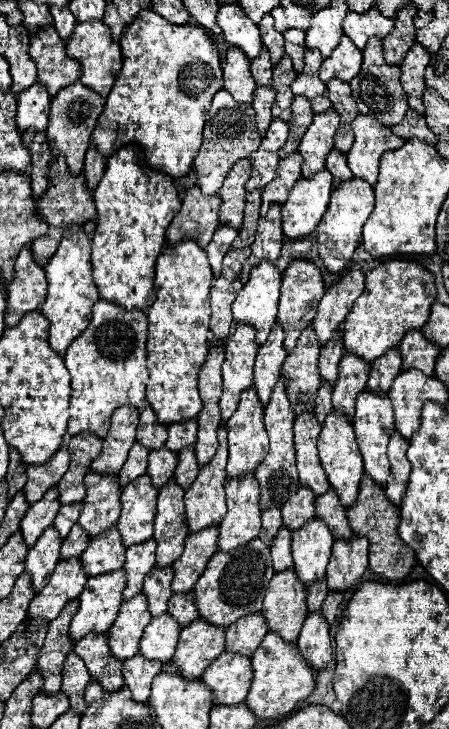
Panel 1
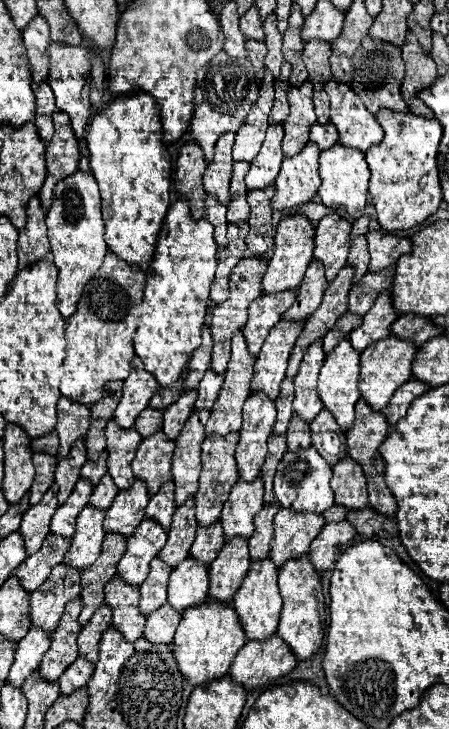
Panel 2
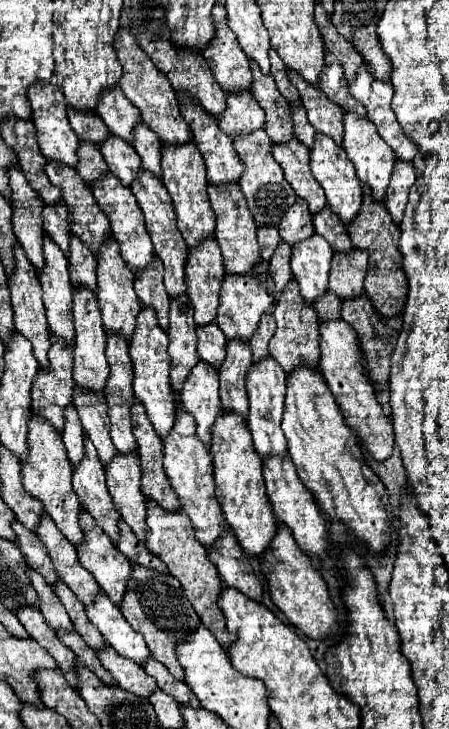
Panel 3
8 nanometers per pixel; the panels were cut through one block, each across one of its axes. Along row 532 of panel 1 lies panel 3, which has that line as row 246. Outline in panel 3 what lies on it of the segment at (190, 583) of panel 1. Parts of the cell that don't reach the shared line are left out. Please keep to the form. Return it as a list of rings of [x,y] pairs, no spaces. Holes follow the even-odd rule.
[[[214,238],[202,240],[198,246],[188,248],[186,260],[186,286],[194,306],[194,320],[198,326],[216,320],[220,284],[224,278],[224,262]]]

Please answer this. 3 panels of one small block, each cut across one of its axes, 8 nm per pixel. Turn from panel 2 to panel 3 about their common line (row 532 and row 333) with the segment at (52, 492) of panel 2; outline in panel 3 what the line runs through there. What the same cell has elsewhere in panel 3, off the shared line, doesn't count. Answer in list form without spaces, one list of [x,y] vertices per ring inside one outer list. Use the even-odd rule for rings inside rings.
[[[14,246],[14,272],[8,276],[8,288],[12,294],[12,306],[14,306],[14,326],[16,330],[30,340],[32,348],[34,348],[34,356],[40,362],[40,366],[48,366],[48,348],[50,348],[50,330],[48,330],[48,322],[46,322],[46,312],[44,312],[44,304],[42,304],[42,288],[38,282],[38,272],[34,270],[34,266],[30,264],[30,260],[26,258],[22,246]]]

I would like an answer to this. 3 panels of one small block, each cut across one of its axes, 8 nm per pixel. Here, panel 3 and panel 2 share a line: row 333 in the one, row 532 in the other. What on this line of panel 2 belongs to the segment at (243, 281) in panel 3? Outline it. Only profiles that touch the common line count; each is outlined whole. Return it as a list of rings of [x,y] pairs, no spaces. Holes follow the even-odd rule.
[[[262,478],[254,482],[238,480],[234,484],[220,516],[224,540],[230,542],[234,538],[250,538],[254,534],[254,516],[264,506],[262,496],[264,496]]]

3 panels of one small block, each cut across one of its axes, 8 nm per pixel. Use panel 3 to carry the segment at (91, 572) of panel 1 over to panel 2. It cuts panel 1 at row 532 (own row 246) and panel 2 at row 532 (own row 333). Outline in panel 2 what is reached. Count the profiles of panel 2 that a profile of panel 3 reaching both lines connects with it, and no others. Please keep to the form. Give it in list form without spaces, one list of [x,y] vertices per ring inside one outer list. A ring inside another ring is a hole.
[[[136,480],[132,488],[118,492],[112,506],[106,510],[104,530],[130,538],[136,526],[144,520],[144,510],[148,506],[148,500],[150,496],[142,480]]]

